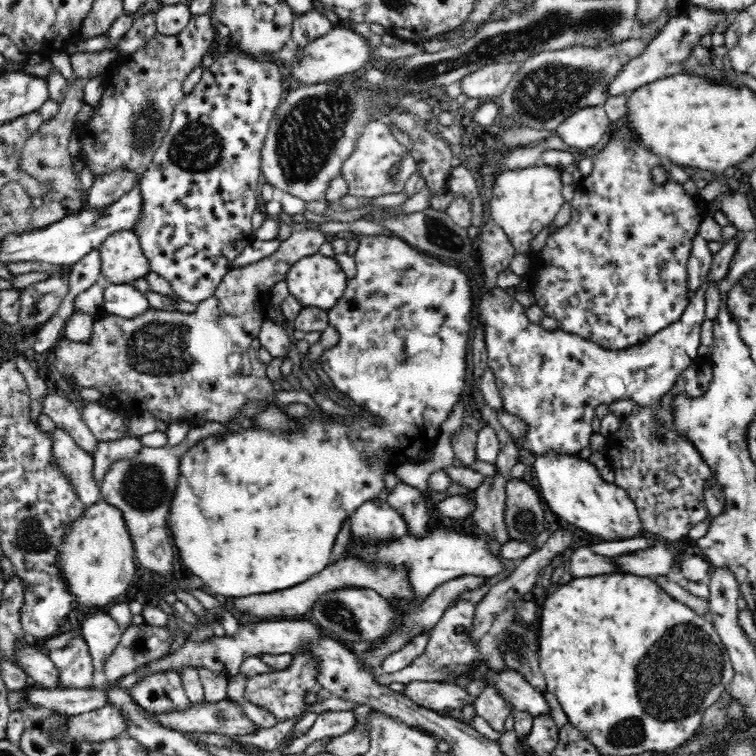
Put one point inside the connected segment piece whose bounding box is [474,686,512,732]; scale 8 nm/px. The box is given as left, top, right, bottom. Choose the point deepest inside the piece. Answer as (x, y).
(490, 705)

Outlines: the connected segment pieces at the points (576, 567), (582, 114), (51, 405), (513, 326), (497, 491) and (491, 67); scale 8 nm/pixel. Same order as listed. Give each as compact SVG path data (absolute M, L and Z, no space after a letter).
M572 546L572 557L568 568L574 576L592 576L592 574L604 574L615 572L614 558L594 555L588 547Z
M590 106L573 112L560 124L557 132L566 144L588 149L596 146L609 132L610 123L604 106Z
M48 392L48 398L44 400L44 410L42 414L47 414L56 428L68 432L76 446L86 454L94 457L98 450L100 441L92 435L88 426L84 423L81 411L76 401L63 398L57 392Z
M733 238L729 243L716 252L712 257L706 280L702 286L692 292L689 306L682 317L674 324L670 324L661 332L649 336L644 344L636 344L626 350L609 350L590 340L585 340L576 333L564 332L564 330L545 330L540 323L534 323L526 318L523 307L509 296L504 288L494 286L482 296L480 307L480 321L486 325L486 347L488 350L488 366L496 375L504 412L524 423L526 430L521 437L514 438L517 447L522 452L528 452L532 456L566 456L577 454L582 448L588 446L588 440L592 434L591 424L596 419L598 406L609 406L618 400L630 400L639 408L649 408L652 415L657 416L662 398L672 390L676 379L690 364L698 359L700 347L700 332L705 322L706 296L708 290L715 282L722 281L728 272L728 265L735 255L738 243Z
M498 473L484 475L482 482L472 490L477 502L477 510L472 514L475 531L494 532L501 544L510 541L503 521L504 487L507 480L500 478Z
M522 62L492 63L475 70L472 74L466 74L459 81L461 93L466 98L478 98L481 101L496 99L504 92L520 64Z

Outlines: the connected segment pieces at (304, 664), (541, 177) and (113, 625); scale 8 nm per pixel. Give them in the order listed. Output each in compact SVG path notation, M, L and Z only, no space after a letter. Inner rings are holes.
M308 651L293 655L291 665L283 671L275 671L273 673L259 674L248 677L245 682L245 691L243 700L258 706L258 708L266 708L272 711L279 722L292 718L302 712L307 692L310 688L317 688L318 674L320 674L320 663L318 663L318 655Z
M542 163L516 170L504 168L495 176L487 210L491 219L510 237L515 254L532 254L530 240L554 220L560 206L564 204L562 185L562 168Z
M102 608L93 612L83 609L81 631L90 647L94 668L101 671L101 662L112 652L121 639L124 628Z

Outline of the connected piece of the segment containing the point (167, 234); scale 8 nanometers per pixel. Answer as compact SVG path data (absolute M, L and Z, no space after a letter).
M229 50L225 55L218 57L209 68L203 70L200 82L188 95L175 106L173 119L166 134L162 137L156 152L152 155L152 160L148 163L145 171L139 178L137 189L140 193L140 214L134 221L131 231L136 233L142 254L148 261L150 270L156 275L162 276L172 286L176 296L180 300L190 303L200 303L207 300L214 294L220 282L225 278L227 272L234 264L234 260L244 252L244 249L251 243L252 216L261 206L259 199L260 188L263 183L260 170L260 149L268 130L275 108L282 100L284 94L284 78L280 75L278 66L272 59L256 59L247 54L240 54L237 51Z

